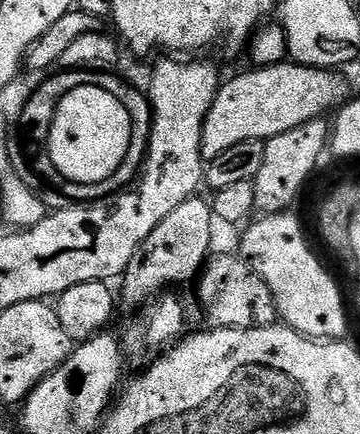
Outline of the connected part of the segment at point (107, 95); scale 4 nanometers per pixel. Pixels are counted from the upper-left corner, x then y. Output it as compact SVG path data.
M100 84L77 86L71 92L67 92L67 96L61 98L61 103L57 106L57 114L49 126L47 135L49 158L66 183L93 187L116 175L117 169L121 167L127 156L132 135L131 116L120 97L116 98L111 91L104 90Z

